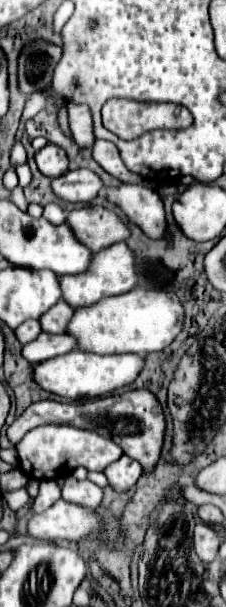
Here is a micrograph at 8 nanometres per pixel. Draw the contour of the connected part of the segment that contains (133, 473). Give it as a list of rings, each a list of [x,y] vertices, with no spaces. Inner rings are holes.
[[[127,454],[105,468],[105,476],[109,480],[109,486],[115,488],[117,492],[125,492],[125,490],[133,488],[139,480],[141,472],[143,472],[141,464],[133,458],[129,458]]]

